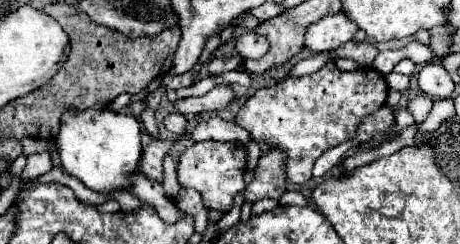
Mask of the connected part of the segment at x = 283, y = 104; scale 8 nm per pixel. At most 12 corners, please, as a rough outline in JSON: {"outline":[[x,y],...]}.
{"outline":[[374,69],[258,89],[234,123],[286,153],[292,183],[388,97]]}

